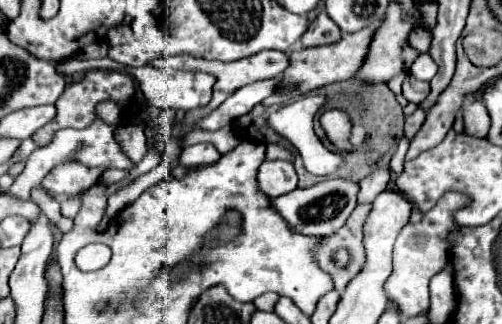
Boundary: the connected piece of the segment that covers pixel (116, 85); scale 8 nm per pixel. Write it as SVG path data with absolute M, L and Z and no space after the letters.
M89 71L83 81L73 83L71 87L67 87L63 91L63 95L59 97L59 101L55 103L57 105L57 117L33 134L32 139L35 145L37 147L47 145L47 141L51 141L51 133L55 129L63 129L63 127L79 127L79 129L83 129L83 127L91 125L91 121L97 117L95 115L95 105L99 101L107 101L107 99L113 99L113 101L123 108L130 108L134 103L129 102L137 102L138 100L135 95L133 79L127 77L125 73L117 73L117 71Z

